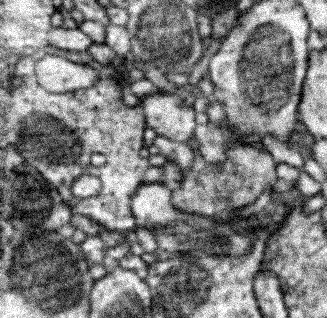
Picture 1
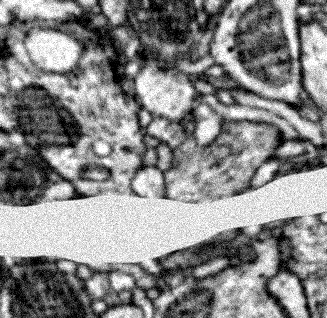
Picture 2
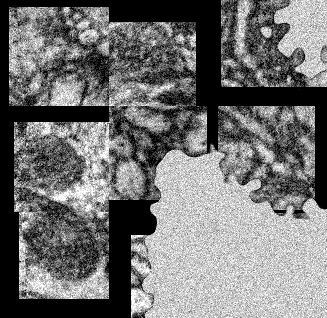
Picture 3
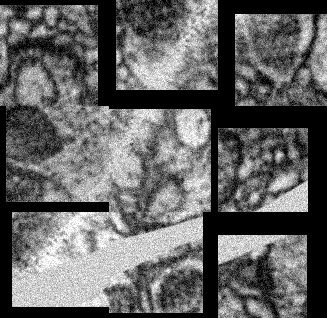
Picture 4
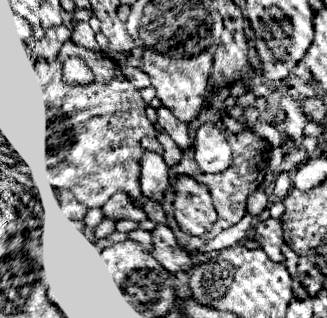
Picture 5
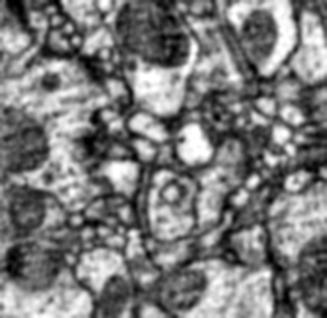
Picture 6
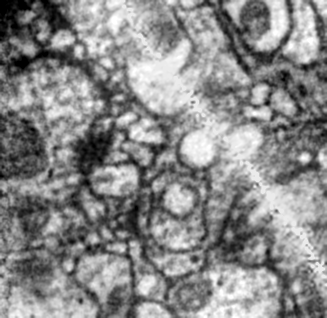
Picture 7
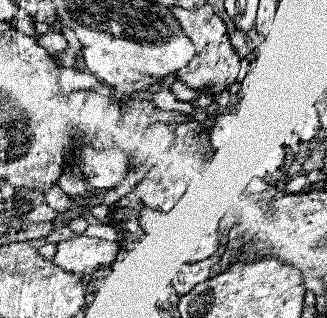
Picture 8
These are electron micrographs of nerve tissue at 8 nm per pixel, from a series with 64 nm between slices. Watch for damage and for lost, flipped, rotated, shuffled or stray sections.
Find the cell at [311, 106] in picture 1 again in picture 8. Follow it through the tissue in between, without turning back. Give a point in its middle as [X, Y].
[266, 16]

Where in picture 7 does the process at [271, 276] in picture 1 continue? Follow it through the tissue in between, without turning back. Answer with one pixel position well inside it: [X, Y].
[254, 251]

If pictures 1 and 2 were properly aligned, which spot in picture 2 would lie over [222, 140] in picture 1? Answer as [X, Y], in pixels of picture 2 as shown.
[227, 119]

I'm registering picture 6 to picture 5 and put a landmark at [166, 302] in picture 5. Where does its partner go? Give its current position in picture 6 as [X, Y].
[136, 315]

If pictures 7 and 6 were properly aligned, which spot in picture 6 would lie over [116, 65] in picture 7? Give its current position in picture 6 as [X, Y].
[110, 59]

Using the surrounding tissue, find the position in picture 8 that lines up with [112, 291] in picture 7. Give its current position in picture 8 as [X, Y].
[98, 271]

